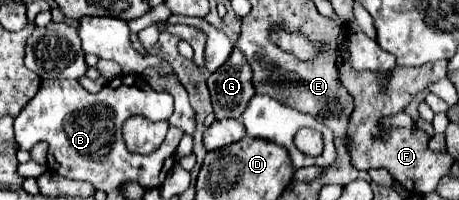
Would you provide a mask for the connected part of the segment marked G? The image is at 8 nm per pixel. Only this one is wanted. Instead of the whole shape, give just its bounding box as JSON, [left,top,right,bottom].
[207,45,255,119]

